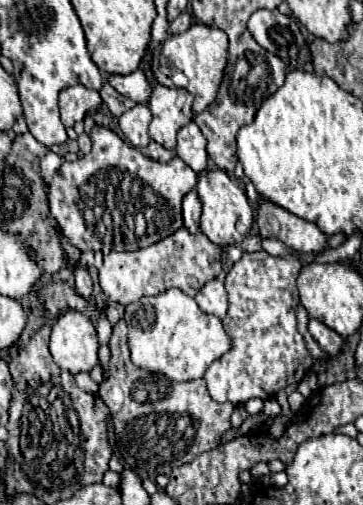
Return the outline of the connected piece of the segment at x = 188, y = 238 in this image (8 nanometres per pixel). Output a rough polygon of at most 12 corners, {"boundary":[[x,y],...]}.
{"boundary":[[201,231],[111,251],[99,285],[123,307],[177,287],[195,297],[223,269]]}

